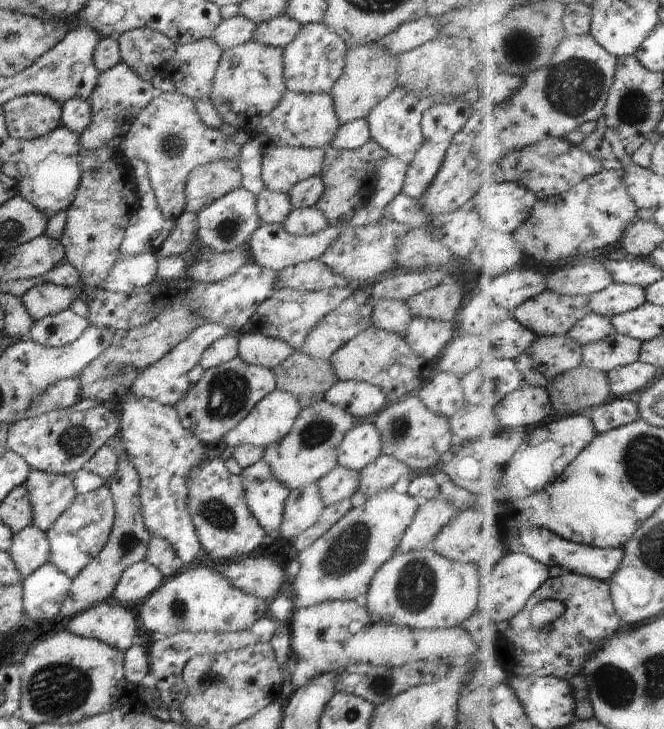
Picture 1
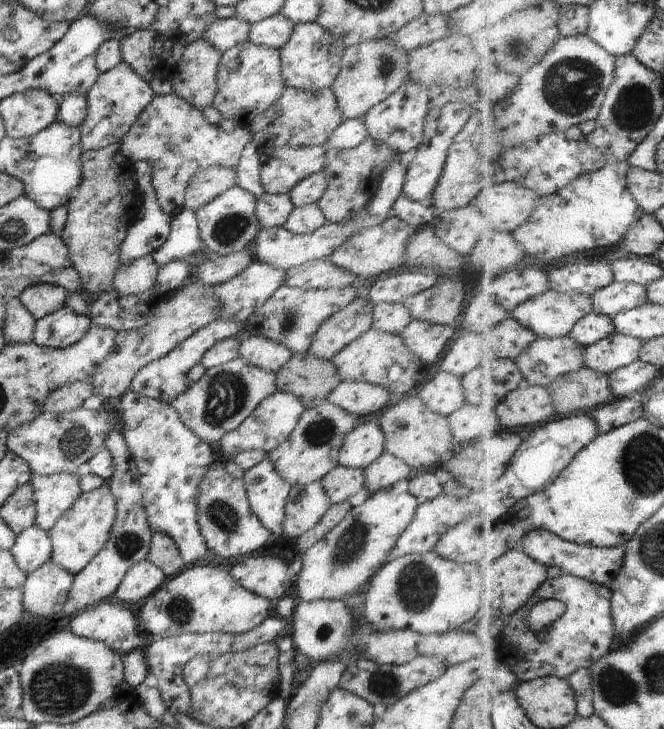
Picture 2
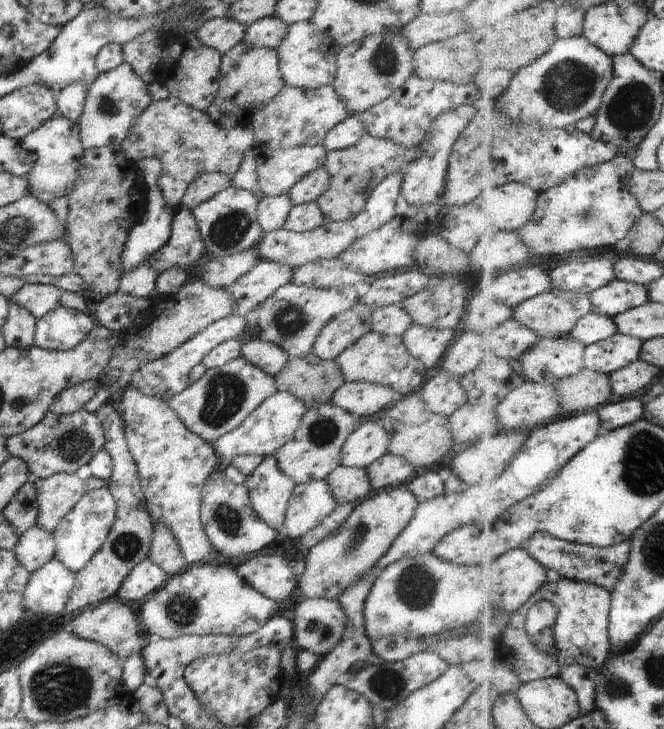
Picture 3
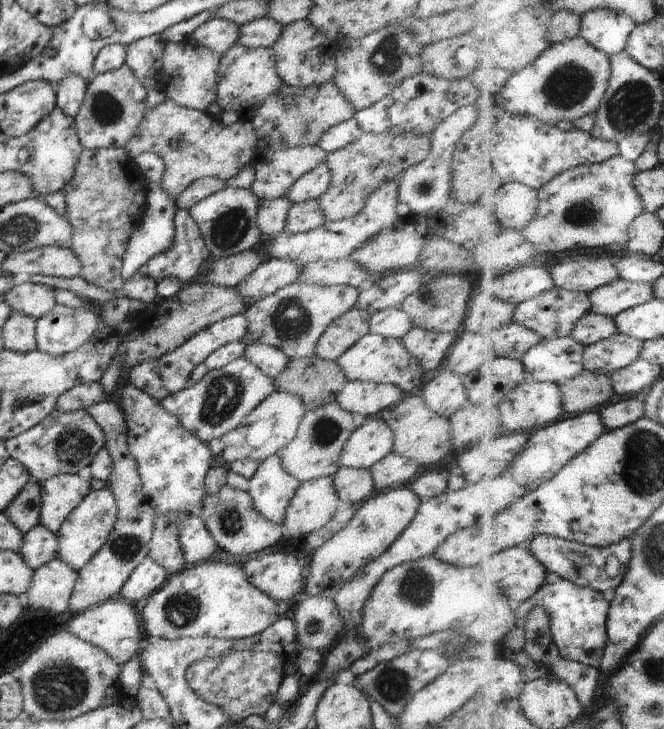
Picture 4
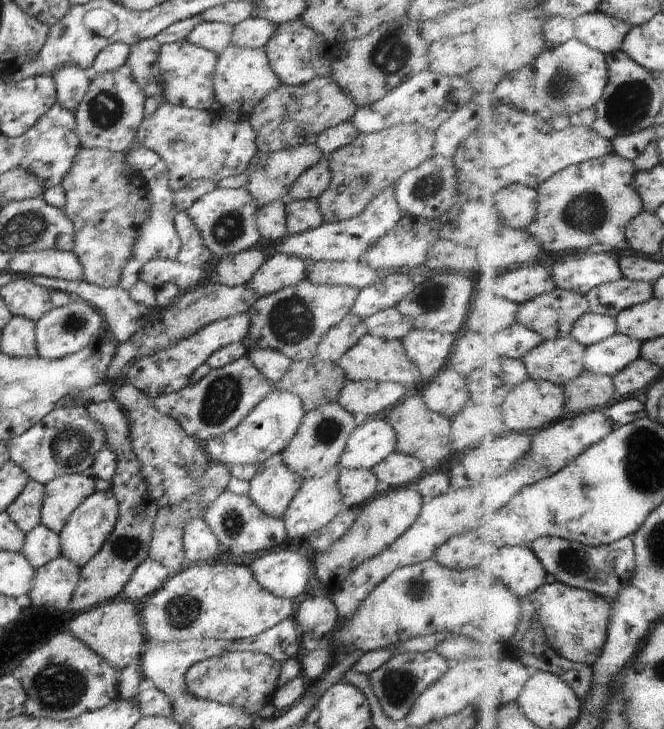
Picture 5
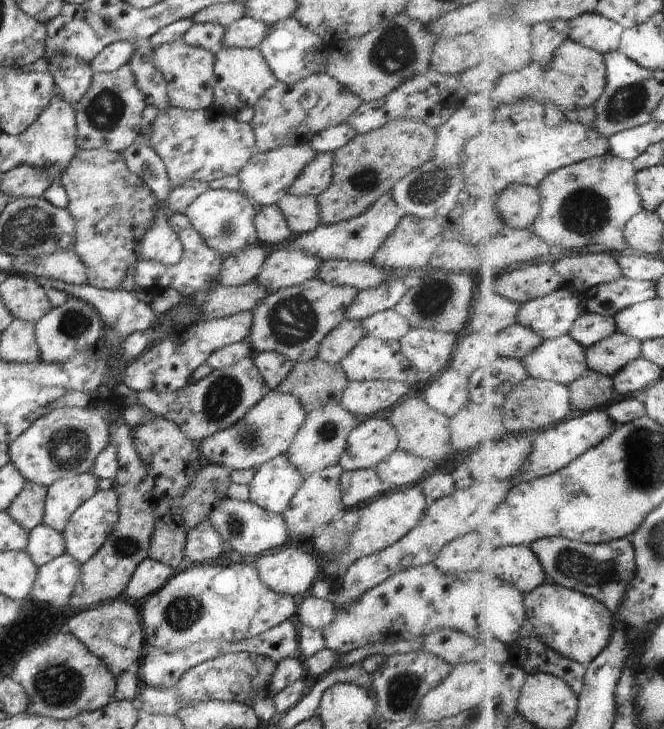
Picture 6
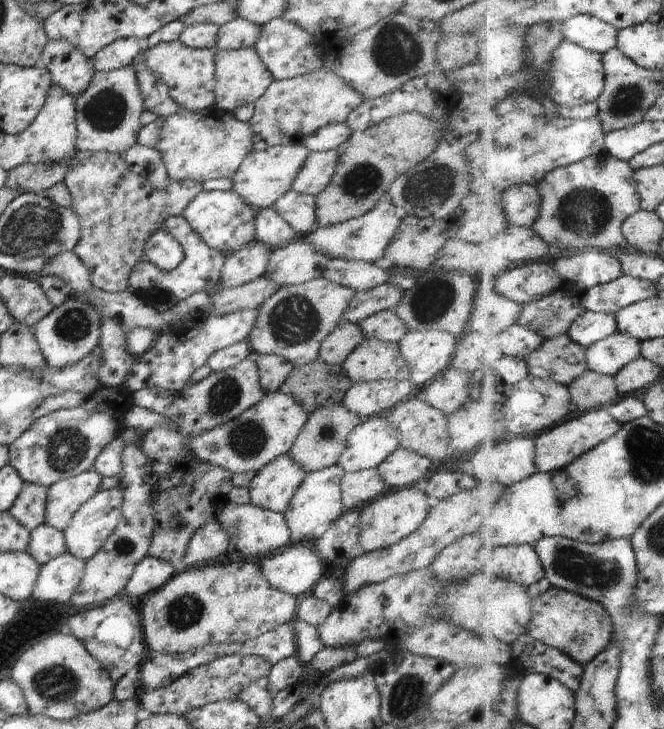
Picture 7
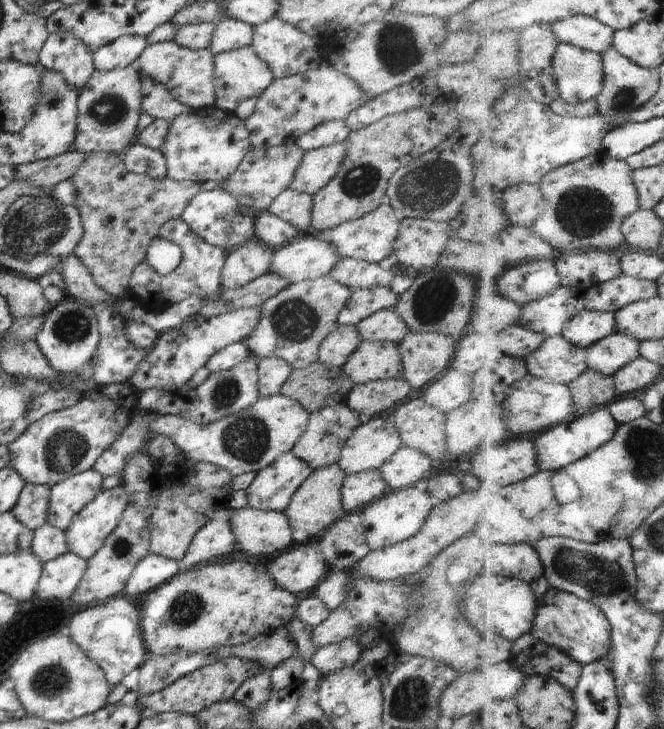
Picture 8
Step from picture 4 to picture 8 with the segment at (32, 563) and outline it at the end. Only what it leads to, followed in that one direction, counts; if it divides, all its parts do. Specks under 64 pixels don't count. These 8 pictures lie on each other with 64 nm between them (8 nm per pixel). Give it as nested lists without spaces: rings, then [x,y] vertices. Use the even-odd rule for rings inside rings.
[[[48,522],[34,530],[31,548],[42,564],[69,551],[65,531],[48,524]]]

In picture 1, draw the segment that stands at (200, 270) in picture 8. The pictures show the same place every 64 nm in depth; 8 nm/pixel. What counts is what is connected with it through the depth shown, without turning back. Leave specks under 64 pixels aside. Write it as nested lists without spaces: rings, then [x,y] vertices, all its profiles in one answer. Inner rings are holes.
[[[185,211],[179,218],[174,219],[174,228],[162,247],[155,253],[158,260],[181,256],[189,250],[197,237],[197,214]]]

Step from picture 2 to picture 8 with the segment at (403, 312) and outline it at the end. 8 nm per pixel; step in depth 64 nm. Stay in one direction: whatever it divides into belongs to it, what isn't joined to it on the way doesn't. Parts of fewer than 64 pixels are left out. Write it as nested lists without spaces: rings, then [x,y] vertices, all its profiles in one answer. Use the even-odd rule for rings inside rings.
[[[382,309],[359,322],[357,331],[364,341],[399,343],[409,328],[394,309]]]

